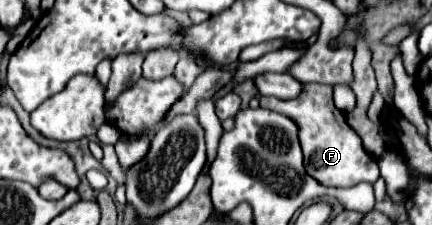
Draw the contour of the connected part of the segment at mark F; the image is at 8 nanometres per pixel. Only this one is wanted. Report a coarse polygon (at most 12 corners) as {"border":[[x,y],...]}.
{"border":[[328,84],[260,107],[300,128],[306,172],[348,188],[380,178]]}

